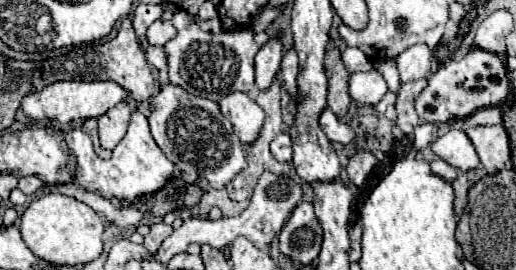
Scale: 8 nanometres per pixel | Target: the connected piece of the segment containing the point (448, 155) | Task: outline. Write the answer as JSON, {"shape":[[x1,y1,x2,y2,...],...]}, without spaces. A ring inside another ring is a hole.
{"shape":[[451,128,443,136,439,136,437,140,433,140,431,142,431,150,439,158,443,158,445,162,449,162,451,166,455,166,461,172,473,170,473,168,477,168,481,164,477,152,475,152,473,142,459,128]]}

